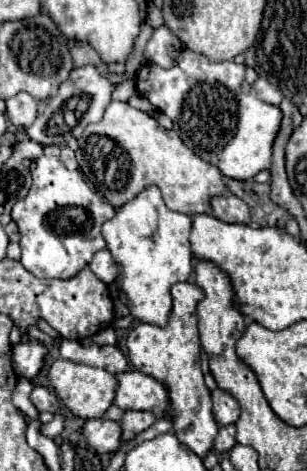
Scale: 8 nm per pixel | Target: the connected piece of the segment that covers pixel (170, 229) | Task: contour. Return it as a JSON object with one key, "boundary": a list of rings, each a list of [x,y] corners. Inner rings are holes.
{"boundary":[[[149,185],[131,201],[127,201],[115,215],[103,223],[103,237],[107,249],[119,267],[121,301],[133,317],[143,323],[165,325],[171,313],[171,285],[187,281],[193,273],[191,253],[191,225],[193,219],[185,213],[167,209],[157,185]]]}

